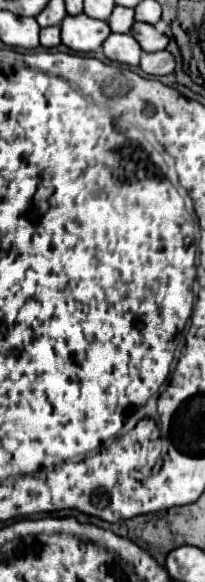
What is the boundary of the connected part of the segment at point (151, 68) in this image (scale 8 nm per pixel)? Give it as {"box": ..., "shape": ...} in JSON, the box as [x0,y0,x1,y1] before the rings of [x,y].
{"box":[140,50,176,76],"shape":[[[168,50],[154,52],[154,54],[146,54],[146,52],[144,52],[144,54],[142,54],[142,60],[140,60],[140,68],[142,68],[146,74],[162,76],[162,74],[174,72],[176,60],[174,60],[174,56],[172,56]]]}

